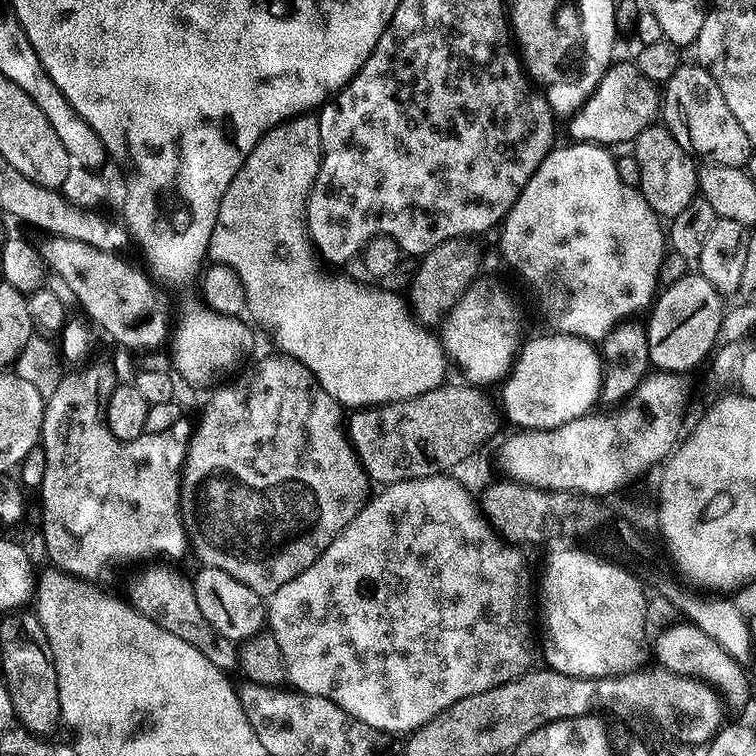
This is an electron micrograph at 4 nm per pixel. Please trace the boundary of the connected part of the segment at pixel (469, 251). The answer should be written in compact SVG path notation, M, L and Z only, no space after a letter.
M468 238L447 240L434 246L434 250L430 250L415 265L412 282L406 296L410 301L412 315L421 325L443 325L448 319L449 312L462 298L462 294L477 279L476 271L480 268L480 256L472 243L473 241Z

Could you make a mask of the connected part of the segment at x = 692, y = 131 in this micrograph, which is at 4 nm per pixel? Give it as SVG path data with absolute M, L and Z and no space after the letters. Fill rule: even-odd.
M699 62L681 63L669 80L662 84L662 120L672 137L682 147L705 161L744 168L754 155L754 146L746 138L746 130L734 118L718 82ZM700 155L700 156L699 156Z

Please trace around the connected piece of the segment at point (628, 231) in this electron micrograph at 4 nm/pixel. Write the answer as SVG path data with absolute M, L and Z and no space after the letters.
M568 142L565 148L553 147L548 157L538 166L538 170L534 170L534 174L528 179L526 186L518 194L514 206L510 206L498 228L500 252L504 255L505 262L532 287L532 292L536 295L536 304L540 307L545 322L552 327L549 329L561 336L577 336L593 342L603 341L606 334L610 334L629 318L635 317L632 316L635 312L642 311L644 307L645 311L655 301L658 295L656 283L659 282L660 271L664 268L664 248L666 252L666 228L662 223L662 217L650 206L650 202L640 193L635 183L627 184L624 181L612 152L611 147L587 142Z

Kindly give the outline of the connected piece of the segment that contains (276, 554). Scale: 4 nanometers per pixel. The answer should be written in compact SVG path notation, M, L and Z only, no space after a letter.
M277 354L268 356L249 376L228 384L225 388L217 387L200 422L196 422L190 441L188 453L184 456L184 471L180 477L180 513L184 516L184 527L190 530L190 546L201 561L201 565L226 570L234 578L250 586L255 592L267 598L278 590L278 586L286 586L290 578L294 578L302 570L309 568L318 557L324 553L326 546L334 542L337 534L352 521L358 514L360 507L369 499L370 479L360 464L359 458L349 440L345 423L340 420L341 405L336 403L326 390L310 374L302 362L298 362L293 356Z

